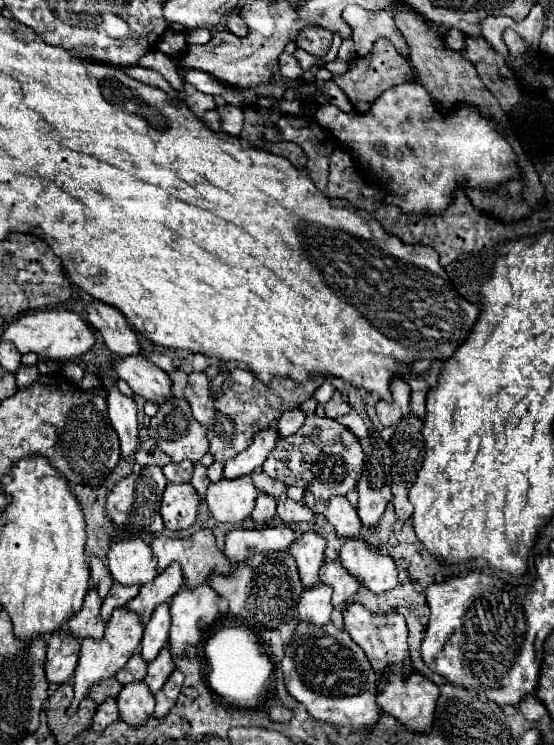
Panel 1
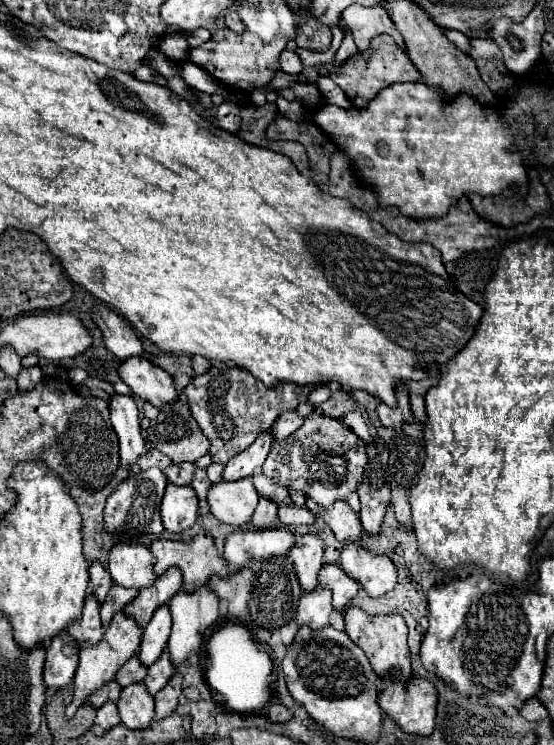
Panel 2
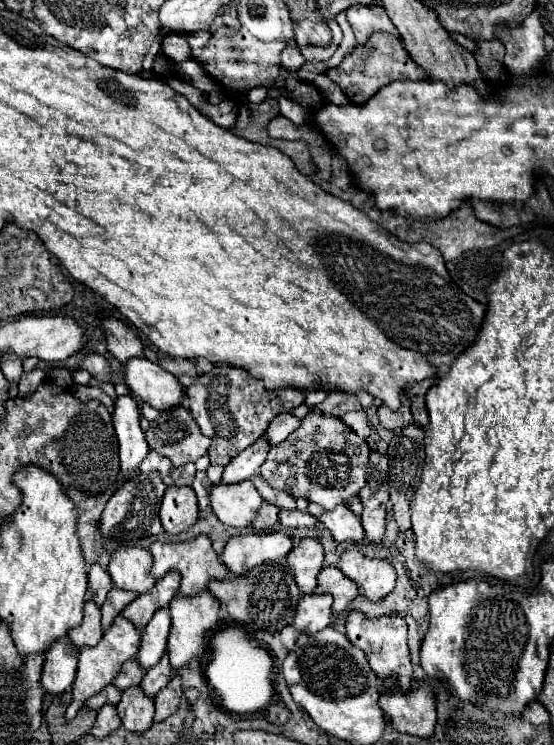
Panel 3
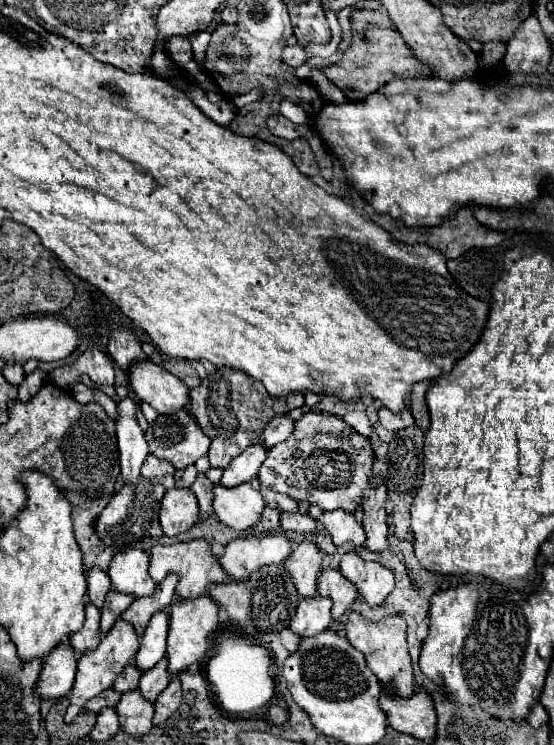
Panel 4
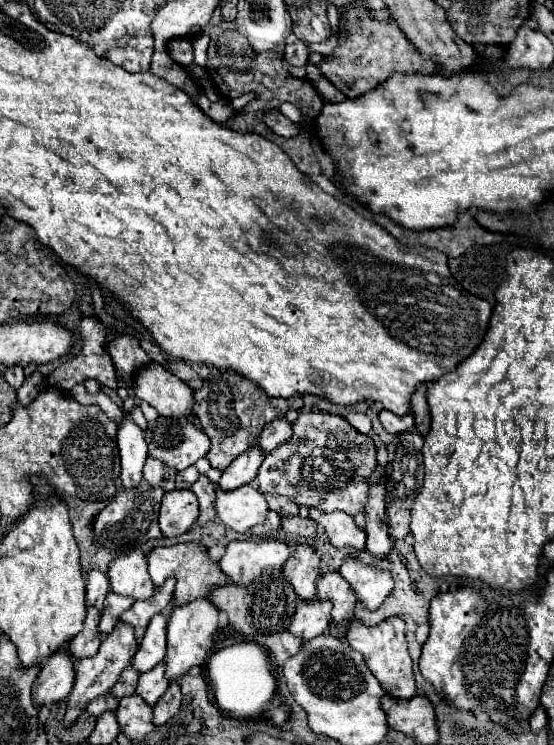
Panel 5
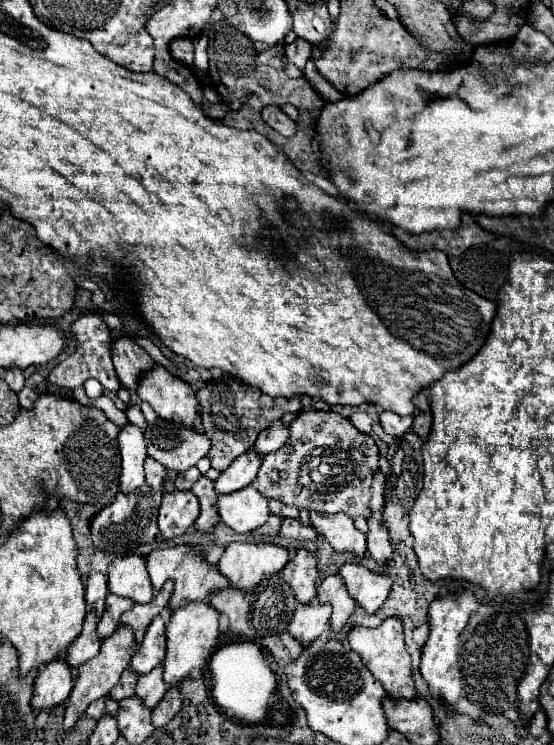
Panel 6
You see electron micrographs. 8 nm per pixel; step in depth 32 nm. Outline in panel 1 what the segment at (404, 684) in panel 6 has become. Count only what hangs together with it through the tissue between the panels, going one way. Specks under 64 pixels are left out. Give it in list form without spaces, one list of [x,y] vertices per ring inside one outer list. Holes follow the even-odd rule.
[[[348,604],[344,608],[344,630],[366,652],[366,656],[376,672],[384,672],[388,666],[400,664],[404,670],[404,676],[410,676],[410,652],[408,652],[408,644],[406,644],[408,628],[406,628],[402,614],[396,614],[396,612],[370,614],[360,604]]]

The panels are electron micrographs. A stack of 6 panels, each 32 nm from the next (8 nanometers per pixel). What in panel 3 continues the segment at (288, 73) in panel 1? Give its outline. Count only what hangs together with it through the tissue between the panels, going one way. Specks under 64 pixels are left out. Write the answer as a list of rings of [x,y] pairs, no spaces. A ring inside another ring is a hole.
[[[294,46],[294,48],[284,48],[284,50],[282,50],[282,66],[290,68],[290,70],[298,70],[304,62],[306,62],[306,60],[304,60],[304,56],[302,56],[302,52],[300,52],[298,46]]]

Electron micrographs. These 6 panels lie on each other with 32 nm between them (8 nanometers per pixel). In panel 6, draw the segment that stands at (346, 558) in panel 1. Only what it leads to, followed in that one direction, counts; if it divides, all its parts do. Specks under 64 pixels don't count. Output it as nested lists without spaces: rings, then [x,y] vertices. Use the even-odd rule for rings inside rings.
[[[344,564],[338,574],[342,576],[348,594],[368,614],[374,614],[384,604],[392,588],[392,580],[386,574],[374,574],[360,564]]]

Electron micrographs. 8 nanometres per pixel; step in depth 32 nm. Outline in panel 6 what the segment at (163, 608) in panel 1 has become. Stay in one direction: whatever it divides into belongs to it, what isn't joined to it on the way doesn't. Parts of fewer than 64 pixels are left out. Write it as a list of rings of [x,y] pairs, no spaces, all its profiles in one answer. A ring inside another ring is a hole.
[[[156,616],[146,630],[144,642],[138,646],[136,654],[130,660],[130,670],[134,674],[152,672],[156,666],[162,664],[164,652],[166,652],[166,628],[164,628],[164,620]]]

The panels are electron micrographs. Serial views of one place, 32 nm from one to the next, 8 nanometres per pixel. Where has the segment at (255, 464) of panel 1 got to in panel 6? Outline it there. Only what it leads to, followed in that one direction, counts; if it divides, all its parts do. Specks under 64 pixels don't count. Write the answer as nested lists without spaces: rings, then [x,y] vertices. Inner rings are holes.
[[[248,450],[244,456],[238,456],[220,476],[214,480],[214,490],[216,494],[230,494],[236,492],[238,488],[246,488],[256,480],[258,468],[260,468],[262,458],[254,454],[254,450]]]

